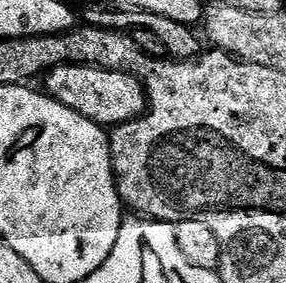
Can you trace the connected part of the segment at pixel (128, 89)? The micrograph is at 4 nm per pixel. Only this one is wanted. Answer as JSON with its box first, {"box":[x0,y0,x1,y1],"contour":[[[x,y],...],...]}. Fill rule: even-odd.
{"box":[44,62,147,128],"contour":[[[70,62],[57,66],[44,75],[44,93],[59,104],[87,116],[95,124],[112,128],[141,117],[147,109],[147,91],[145,83],[133,74],[118,70],[104,70],[98,66],[80,66]]]}

